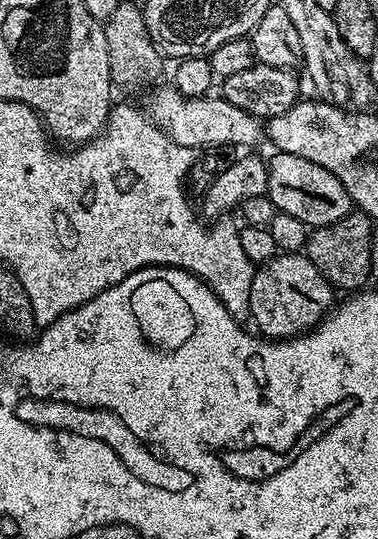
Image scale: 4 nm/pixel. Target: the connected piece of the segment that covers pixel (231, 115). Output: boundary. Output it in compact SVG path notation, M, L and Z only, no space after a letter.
M166 85L153 99L148 114L154 123L168 135L171 141L190 149L197 147L241 147L237 149L253 149L260 139L263 139L263 123L256 115L247 113L235 105L228 103L224 97L202 97L199 99L188 99L187 96L178 93L176 87Z

